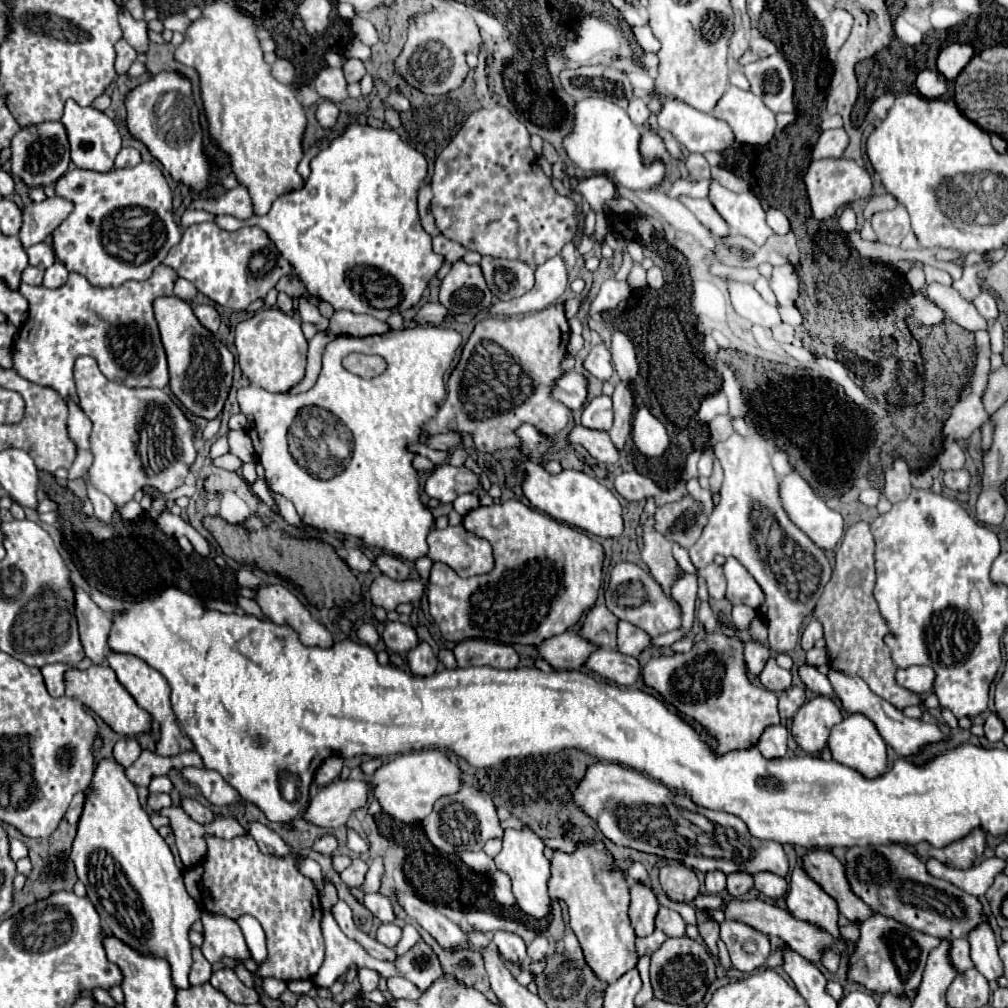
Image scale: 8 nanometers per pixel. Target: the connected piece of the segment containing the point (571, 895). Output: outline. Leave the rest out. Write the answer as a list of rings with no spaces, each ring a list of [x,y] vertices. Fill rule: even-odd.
[[[579,843],[577,851],[567,855],[567,853],[555,853],[551,859],[551,881],[547,883],[547,893],[555,895],[557,899],[567,903],[569,909],[569,925],[573,933],[577,935],[585,961],[593,969],[593,973],[605,981],[617,981],[623,973],[635,969],[637,965],[637,953],[635,953],[635,933],[627,917],[629,909],[629,887],[627,881],[623,879],[623,873],[615,859],[605,851],[603,843]]]

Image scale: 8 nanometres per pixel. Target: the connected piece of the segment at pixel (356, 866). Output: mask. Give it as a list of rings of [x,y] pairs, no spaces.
[[[355,857],[355,859],[351,859],[351,865],[345,871],[341,871],[341,881],[347,887],[359,887],[363,883],[363,879],[365,879],[367,869],[369,867],[365,865],[365,861],[359,859],[359,857]]]

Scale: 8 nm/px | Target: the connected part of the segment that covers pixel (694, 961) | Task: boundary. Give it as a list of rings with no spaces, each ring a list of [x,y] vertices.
[[[669,937],[653,955],[651,955],[651,985],[657,999],[677,1005],[697,1005],[709,983],[715,979],[715,959],[709,955],[703,943],[697,943],[689,937]]]

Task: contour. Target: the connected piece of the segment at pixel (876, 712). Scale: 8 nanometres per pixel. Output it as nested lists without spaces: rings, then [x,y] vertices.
[[[829,667],[827,677],[829,677],[829,681],[831,681],[831,685],[833,685],[833,691],[835,691],[837,699],[841,701],[843,709],[845,709],[847,713],[861,713],[861,715],[869,717],[869,719],[875,723],[879,735],[885,739],[885,743],[887,743],[889,747],[893,747],[897,753],[901,753],[903,757],[907,757],[907,755],[911,755],[911,753],[917,753],[925,743],[933,743],[933,741],[945,739],[945,735],[939,731],[937,725],[931,725],[931,723],[923,723],[923,721],[919,721],[919,719],[909,719],[909,717],[905,717],[905,715],[903,715],[899,709],[895,709],[889,701],[885,701],[885,699],[881,699],[879,695],[875,695],[875,693],[867,687],[867,683],[865,683],[861,677],[849,677],[847,673],[839,673],[837,669],[831,669],[831,667]]]

